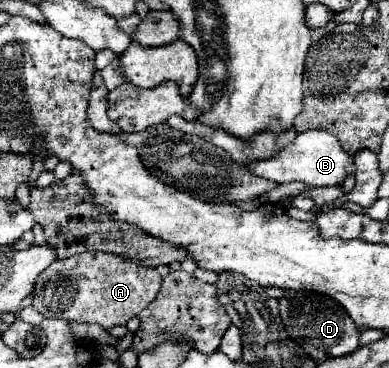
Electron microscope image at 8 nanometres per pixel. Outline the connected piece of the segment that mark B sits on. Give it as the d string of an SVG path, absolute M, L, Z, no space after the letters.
M306 130L296 136L296 142L292 142L288 148L282 148L276 156L272 156L272 160L254 160L250 172L254 172L260 178L274 180L278 184L298 180L314 188L338 186L344 182L348 174L354 174L354 160L342 150L340 140L334 134L326 130Z

